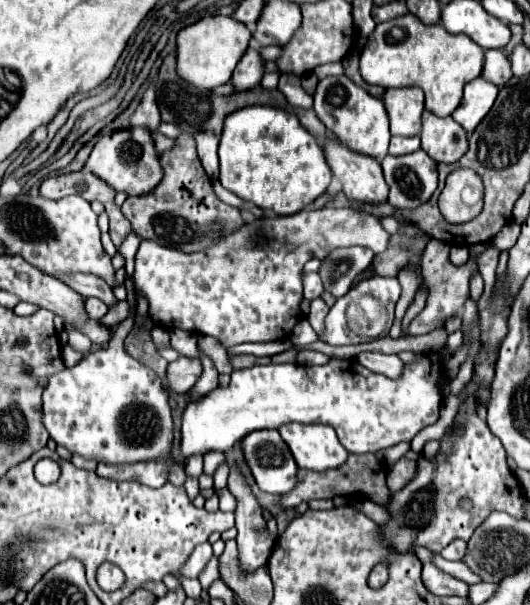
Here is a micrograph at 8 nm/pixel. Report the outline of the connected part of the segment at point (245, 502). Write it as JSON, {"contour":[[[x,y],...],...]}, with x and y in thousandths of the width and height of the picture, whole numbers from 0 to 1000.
{"contour":[[[438,769],[434,772],[430,812],[445,821],[442,851],[445,851],[445,874],[449,874],[449,884],[445,884],[445,898],[449,898],[449,934],[457,940],[457,947],[479,947],[483,940],[491,940],[494,934],[506,931],[506,921],[509,921],[509,914],[517,907],[517,891],[506,881],[502,861],[494,855],[494,838],[487,835],[475,808],[464,798],[464,792],[460,792],[460,785],[457,785],[457,779],[453,779],[449,769]]]}

